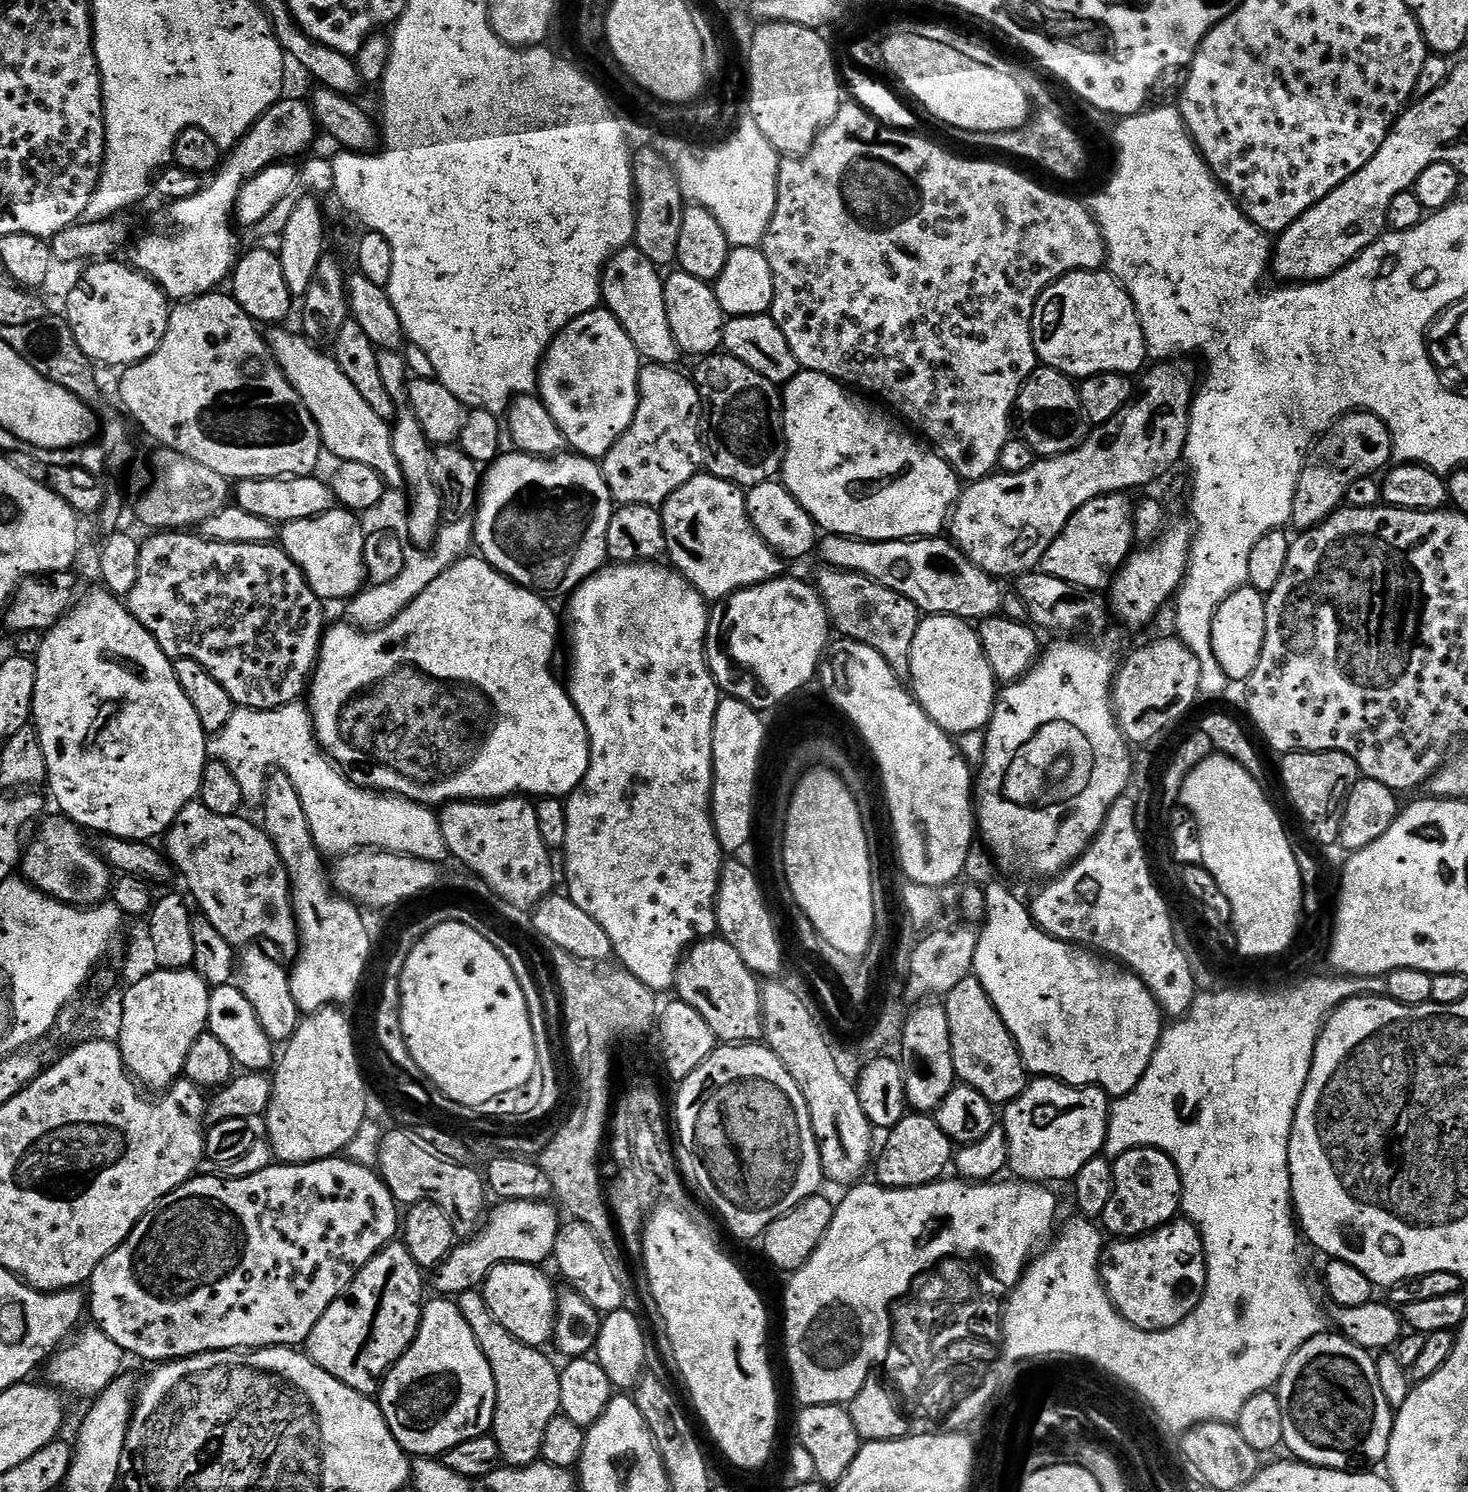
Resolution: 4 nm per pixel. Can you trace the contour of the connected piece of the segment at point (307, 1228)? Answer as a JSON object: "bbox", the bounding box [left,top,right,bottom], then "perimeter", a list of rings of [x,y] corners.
{"bbox":[90,1155,402,1362],"perimeter":[[[343,1155],[330,1156],[327,1160],[315,1160],[309,1164],[282,1164],[273,1163],[272,1167],[266,1170],[258,1170],[258,1174],[250,1174],[246,1178],[238,1178],[237,1180],[223,1180],[222,1178],[210,1178],[209,1176],[201,1176],[199,1174],[187,1180],[182,1186],[178,1186],[170,1194],[166,1194],[156,1202],[150,1211],[143,1216],[134,1226],[132,1233],[117,1246],[116,1249],[106,1257],[101,1264],[96,1267],[90,1281],[90,1289],[92,1288],[92,1296],[90,1292],[90,1316],[94,1319],[95,1327],[100,1328],[106,1334],[106,1338],[110,1338],[114,1342],[118,1342],[118,1346],[129,1357],[137,1356],[140,1360],[156,1360],[152,1362],[167,1362],[170,1360],[185,1360],[190,1356],[200,1356],[204,1352],[221,1352],[222,1350],[251,1350],[254,1348],[296,1348],[303,1345],[307,1341],[310,1330],[314,1330],[314,1326],[318,1326],[318,1318],[322,1318],[322,1314],[326,1314],[326,1310],[330,1310],[330,1306],[345,1290],[352,1284],[352,1279],[364,1269],[366,1262],[370,1262],[370,1258],[377,1256],[387,1244],[393,1243],[397,1239],[398,1233],[402,1228],[402,1212],[396,1203],[396,1199],[390,1194],[390,1190],[386,1186],[386,1182],[381,1178],[379,1171],[362,1166],[358,1162],[345,1158]]]}

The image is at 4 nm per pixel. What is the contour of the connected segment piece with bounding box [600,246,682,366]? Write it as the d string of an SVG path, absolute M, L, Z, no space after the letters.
M629 246L609 260L608 267L604 270L604 281L600 290L603 307L612 312L614 318L618 318L622 330L626 330L626 334L630 334L630 342L634 342L641 358L650 364L672 366L677 363L676 359L681 359L682 353L674 342L674 334L670 334L670 318L666 318L666 298L664 297L665 277L660 276L660 272L661 269L658 265L650 258L646 258L646 254L642 254L640 248Z

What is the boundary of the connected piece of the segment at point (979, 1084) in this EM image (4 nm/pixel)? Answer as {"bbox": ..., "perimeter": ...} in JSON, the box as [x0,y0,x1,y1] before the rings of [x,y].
{"bbox":[942,974,1030,1106],"perimeter":[[[974,974],[962,978],[942,1003],[950,1022],[950,1050],[957,1081],[974,1086],[993,1106],[1017,1100],[1028,1089],[1030,1073],[1006,1022],[1002,1022],[994,1002],[982,990],[982,982]]]}

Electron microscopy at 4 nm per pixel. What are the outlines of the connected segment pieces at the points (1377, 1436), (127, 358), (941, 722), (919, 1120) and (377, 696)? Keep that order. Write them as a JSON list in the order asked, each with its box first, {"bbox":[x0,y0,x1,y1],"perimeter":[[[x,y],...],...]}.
[{"bbox":[1278,1334,1394,1472],"perimeter":[[[1321,1334],[1318,1336],[1311,1336],[1308,1341],[1302,1345],[1297,1352],[1290,1358],[1290,1362],[1286,1366],[1286,1370],[1280,1376],[1280,1382],[1278,1385],[1278,1395],[1280,1398],[1280,1405],[1282,1406],[1282,1434],[1284,1435],[1284,1443],[1283,1447],[1285,1449],[1289,1448],[1291,1455],[1295,1457],[1297,1461],[1312,1464],[1315,1468],[1337,1468],[1339,1472],[1346,1472],[1349,1470],[1364,1470],[1367,1469],[1369,1466],[1376,1466],[1372,1464],[1380,1464],[1383,1465],[1385,1461],[1388,1459],[1388,1443],[1390,1442],[1390,1434],[1392,1433],[1392,1422],[1394,1419],[1394,1410],[1388,1405],[1386,1402],[1386,1394],[1382,1394],[1382,1386],[1378,1382],[1378,1370],[1376,1369],[1376,1362],[1373,1356],[1373,1353],[1369,1352],[1366,1348],[1360,1348],[1354,1342],[1350,1342],[1346,1339],[1345,1336],[1341,1336],[1339,1334],[1333,1334],[1333,1336],[1328,1336],[1329,1334]]]},{"bbox":[66,258,170,370],"perimeter":[[[108,258],[85,267],[88,269],[84,277],[68,296],[66,324],[72,328],[78,346],[89,359],[120,370],[150,358],[150,354],[158,350],[166,334],[170,301],[144,273],[127,263],[115,264],[114,261]]]},{"bbox":[910,614,998,738],"perimeter":[[[931,614],[921,619],[918,634],[914,634],[914,646],[910,646],[910,691],[925,714],[942,731],[953,737],[958,738],[967,732],[987,729],[992,720],[992,711],[996,709],[998,681],[990,670],[990,662],[982,650],[979,631],[969,621],[960,620],[956,616]]]},{"bbox":[874,1111,954,1188],"perimeter":[[[909,1111],[904,1117],[898,1121],[894,1127],[887,1133],[888,1136],[884,1140],[884,1149],[879,1149],[878,1155],[874,1160],[874,1172],[876,1168],[875,1183],[882,1185],[883,1188],[917,1188],[918,1186],[926,1186],[927,1184],[935,1184],[937,1180],[945,1175],[944,1172],[949,1171],[950,1165],[954,1160],[954,1145],[950,1138],[946,1138],[942,1126],[938,1126],[935,1115]]]},{"bbox":[310,554,590,806],"perimeter":[[[468,554],[463,558],[451,564],[450,567],[441,570],[438,578],[434,578],[434,582],[430,582],[430,586],[426,586],[426,590],[422,590],[422,594],[418,594],[418,598],[414,598],[414,602],[410,602],[404,610],[386,626],[375,630],[361,630],[351,623],[336,624],[327,629],[324,637],[320,639],[320,650],[314,665],[314,671],[310,677],[310,692],[312,688],[312,704],[310,703],[310,711],[312,714],[312,731],[316,738],[316,743],[320,745],[325,756],[336,765],[337,768],[343,770],[348,779],[353,784],[360,785],[361,788],[370,788],[374,792],[382,792],[394,796],[401,796],[407,800],[413,800],[419,804],[427,804],[429,806],[443,806],[454,800],[474,800],[477,802],[491,802],[494,800],[502,800],[509,796],[521,796],[524,798],[539,798],[542,796],[559,796],[567,798],[571,796],[573,790],[582,782],[582,778],[586,778],[586,770],[590,766],[590,738],[586,734],[586,722],[582,722],[582,718],[578,714],[578,710],[574,706],[572,699],[568,697],[568,689],[563,683],[560,684],[552,677],[552,655],[556,652],[556,635],[561,635],[562,628],[556,625],[556,612],[552,608],[548,608],[549,601],[541,596],[539,592],[531,592],[528,588],[523,588],[521,584],[514,584],[507,576],[504,576],[497,568],[491,568],[486,561],[476,554]]]}]

